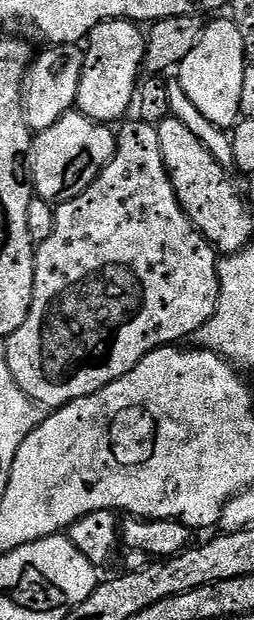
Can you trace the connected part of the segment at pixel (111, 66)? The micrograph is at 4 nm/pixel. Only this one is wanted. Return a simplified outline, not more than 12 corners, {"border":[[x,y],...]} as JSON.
{"border":[[133,20],[90,31],[77,111],[131,111],[147,37]]}

